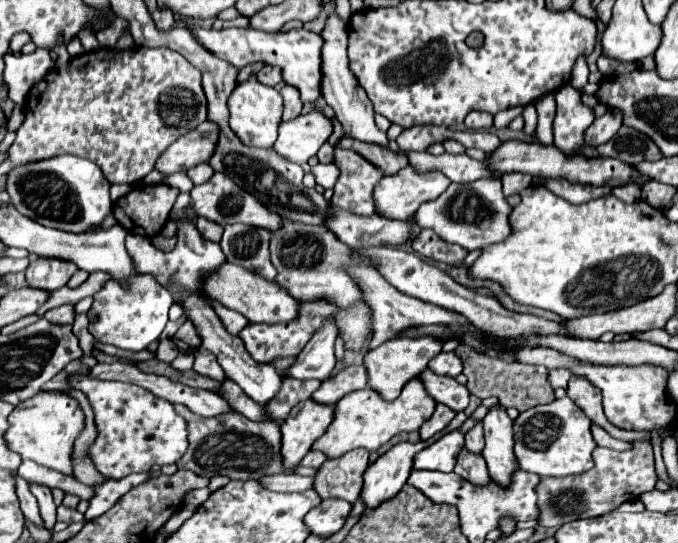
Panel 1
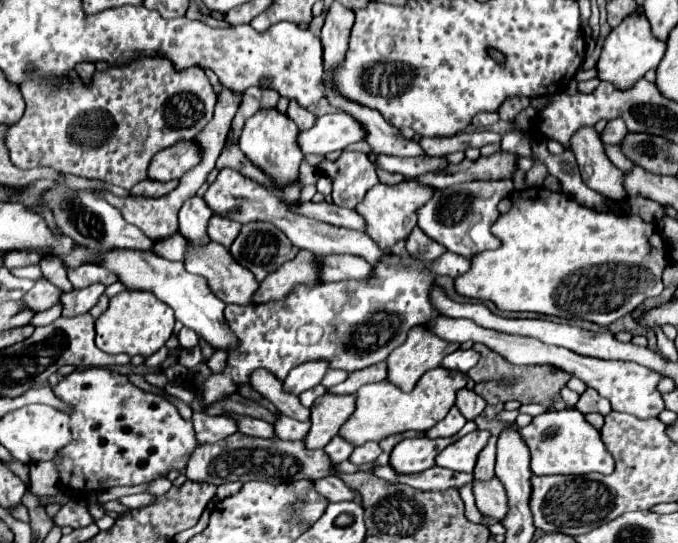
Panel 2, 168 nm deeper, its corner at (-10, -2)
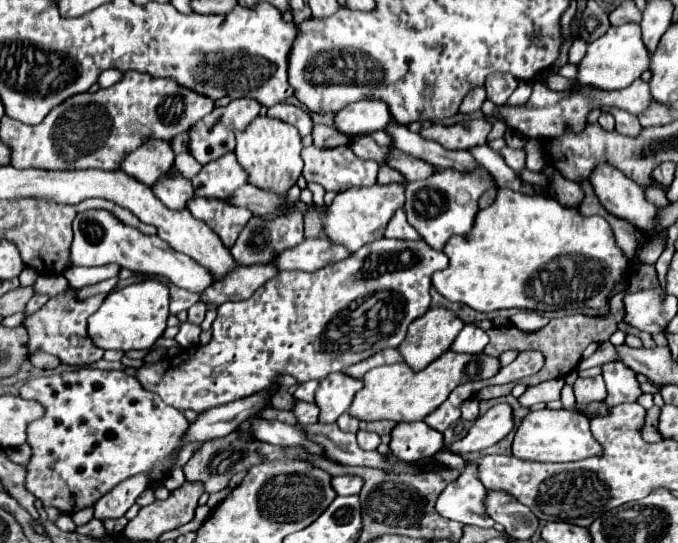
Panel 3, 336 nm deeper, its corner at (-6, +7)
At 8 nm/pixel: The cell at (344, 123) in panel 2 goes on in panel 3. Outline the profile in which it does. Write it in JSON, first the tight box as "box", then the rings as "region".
{"box":[335,101,391,137],"region":[[[357,101],[335,113],[335,125],[341,133],[355,137],[371,131],[385,129],[391,121],[387,105],[383,101]]]}

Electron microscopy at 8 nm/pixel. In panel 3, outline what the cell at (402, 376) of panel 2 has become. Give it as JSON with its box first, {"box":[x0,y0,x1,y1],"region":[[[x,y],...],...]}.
{"box":[397,307,465,371],"region":[[[433,307],[409,325],[397,351],[413,371],[421,371],[449,349],[463,327],[465,323],[455,313]]]}

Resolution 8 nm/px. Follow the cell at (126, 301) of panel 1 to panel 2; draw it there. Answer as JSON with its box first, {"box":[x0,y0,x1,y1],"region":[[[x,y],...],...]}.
{"box":[95,290,175,356],"region":[[[125,290],[111,298],[109,308],[95,322],[95,344],[107,354],[129,354],[129,356],[151,356],[157,352],[173,334],[175,316],[171,308],[155,298],[153,292]]]}

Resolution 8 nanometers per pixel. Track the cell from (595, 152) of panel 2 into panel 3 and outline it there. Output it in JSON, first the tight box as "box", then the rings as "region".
{"box":[589,163,657,229],"region":[[[609,163],[595,165],[589,179],[595,195],[607,211],[631,221],[637,229],[655,229],[653,217],[657,207],[645,199],[643,189],[635,181],[627,179],[627,175]]]}

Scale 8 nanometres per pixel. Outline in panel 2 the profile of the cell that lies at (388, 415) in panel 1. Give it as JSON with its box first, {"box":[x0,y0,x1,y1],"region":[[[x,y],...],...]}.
{"box":[339,366,467,446],"region":[[[443,366],[429,370],[411,392],[401,392],[389,380],[365,384],[357,392],[357,410],[341,426],[339,436],[351,440],[355,446],[361,446],[367,440],[381,442],[391,434],[407,432],[401,428],[415,428],[415,432],[425,432],[447,416],[449,408],[455,404],[455,394],[465,386],[467,386],[467,374],[451,372]]]}

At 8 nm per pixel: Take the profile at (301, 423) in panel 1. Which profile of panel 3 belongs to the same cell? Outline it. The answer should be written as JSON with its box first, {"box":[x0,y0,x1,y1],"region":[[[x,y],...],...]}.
{"box":[315,373,363,423],"region":[[[343,373],[327,375],[315,393],[315,403],[321,411],[319,423],[335,423],[339,415],[343,415],[349,409],[355,393],[361,387],[363,387],[361,379],[351,379],[349,375]]]}

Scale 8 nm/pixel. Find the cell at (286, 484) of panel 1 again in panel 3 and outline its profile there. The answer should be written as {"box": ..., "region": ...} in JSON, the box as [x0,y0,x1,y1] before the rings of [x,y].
{"box":[331,477,361,495],"region":[[[333,477],[331,479],[333,483],[333,489],[337,495],[353,495],[353,493],[359,493],[361,491],[361,479],[359,477]]]}

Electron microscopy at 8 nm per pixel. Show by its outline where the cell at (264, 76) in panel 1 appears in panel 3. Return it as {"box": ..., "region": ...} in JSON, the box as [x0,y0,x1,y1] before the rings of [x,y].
{"box":[189,97,261,165],"region":[[[251,97],[233,99],[227,107],[215,107],[215,111],[211,111],[211,115],[207,115],[207,119],[201,119],[199,123],[195,123],[195,127],[191,127],[189,153],[203,165],[219,159],[225,153],[231,153],[235,149],[235,133],[245,131],[247,123],[251,123],[251,119],[255,119],[259,115],[259,109],[261,109],[261,105]]]}

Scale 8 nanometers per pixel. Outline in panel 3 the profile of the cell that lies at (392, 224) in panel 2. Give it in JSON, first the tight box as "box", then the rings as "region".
{"box":[323,183,405,251],"region":[[[375,183],[369,187],[351,187],[347,191],[337,193],[333,203],[327,207],[327,217],[323,219],[323,231],[333,243],[343,243],[349,251],[357,251],[361,245],[381,239],[387,223],[401,207],[405,207],[403,183],[389,183],[389,185]]]}

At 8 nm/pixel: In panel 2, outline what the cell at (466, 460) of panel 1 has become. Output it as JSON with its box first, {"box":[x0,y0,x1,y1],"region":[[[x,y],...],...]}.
{"box":[473,478,507,522],"region":[[[497,478],[489,482],[473,482],[473,494],[483,516],[489,516],[497,522],[507,516],[507,492]]]}

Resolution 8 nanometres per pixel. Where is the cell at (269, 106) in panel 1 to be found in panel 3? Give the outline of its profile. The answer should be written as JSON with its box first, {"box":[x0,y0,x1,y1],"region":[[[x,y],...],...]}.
{"box":[235,115,303,193],"region":[[[257,115],[245,129],[245,133],[237,135],[237,147],[235,155],[241,167],[249,173],[249,183],[259,187],[259,189],[269,189],[275,193],[287,193],[291,185],[297,183],[303,161],[301,161],[301,135],[295,131],[293,125],[267,117],[267,115]]]}

